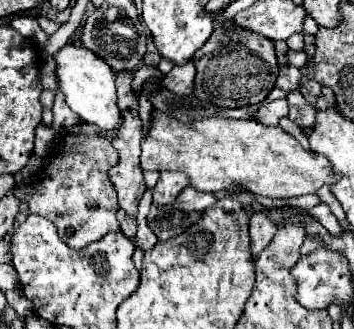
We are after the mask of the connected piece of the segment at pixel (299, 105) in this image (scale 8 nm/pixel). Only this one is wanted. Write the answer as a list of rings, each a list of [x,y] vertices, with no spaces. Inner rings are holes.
[[[290,91],[286,97],[289,105],[288,118],[300,127],[310,127],[316,121],[316,109],[313,108],[298,91]]]

